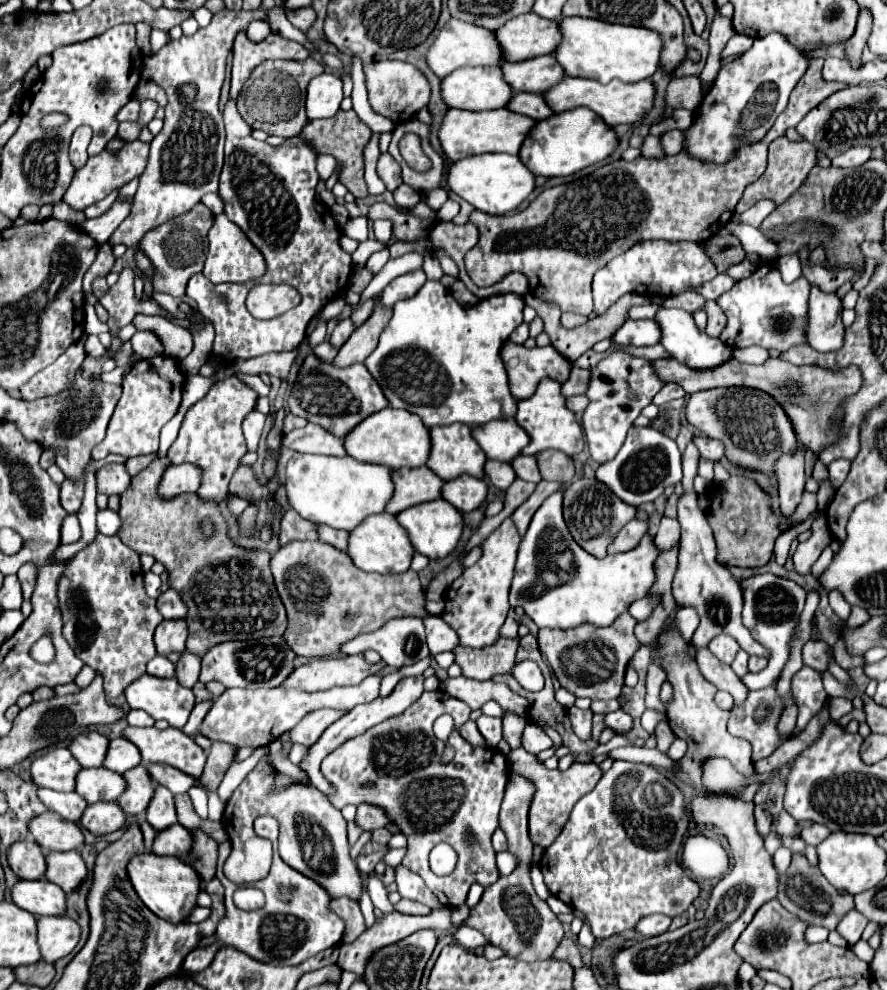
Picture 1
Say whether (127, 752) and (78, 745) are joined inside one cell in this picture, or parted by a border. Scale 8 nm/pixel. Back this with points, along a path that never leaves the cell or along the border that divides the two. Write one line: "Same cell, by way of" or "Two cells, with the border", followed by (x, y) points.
Two cells, with the border (103, 766), (104, 757), (106, 757), (108, 752), (109, 740)

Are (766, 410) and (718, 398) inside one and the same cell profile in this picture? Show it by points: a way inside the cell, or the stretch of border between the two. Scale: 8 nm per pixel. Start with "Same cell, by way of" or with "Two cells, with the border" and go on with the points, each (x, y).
Same cell, by way of (742, 410)

